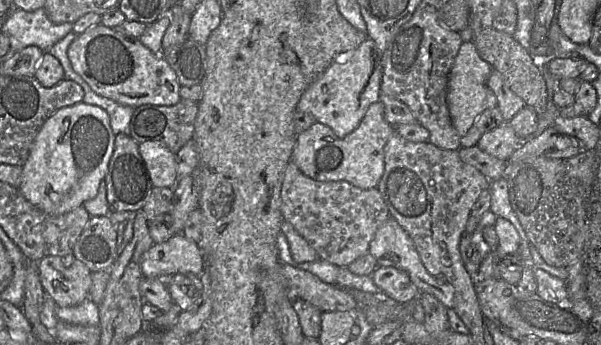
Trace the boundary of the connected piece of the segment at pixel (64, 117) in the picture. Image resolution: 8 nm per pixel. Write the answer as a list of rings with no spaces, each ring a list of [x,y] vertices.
[[[81,101],[57,110],[43,124],[29,157],[22,165],[21,182],[18,186],[20,193],[32,205],[50,215],[61,215],[83,206],[97,195],[100,183],[105,178],[114,150],[115,137],[108,113],[98,106]]]

